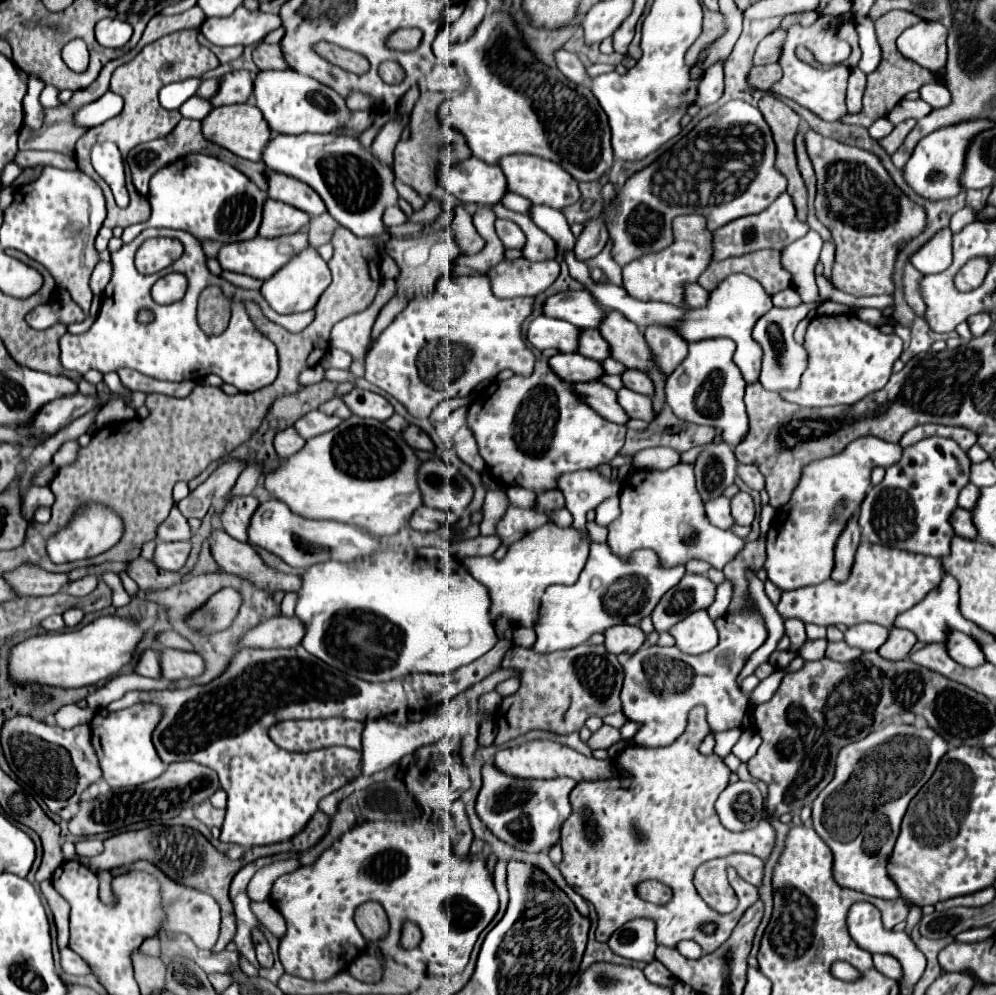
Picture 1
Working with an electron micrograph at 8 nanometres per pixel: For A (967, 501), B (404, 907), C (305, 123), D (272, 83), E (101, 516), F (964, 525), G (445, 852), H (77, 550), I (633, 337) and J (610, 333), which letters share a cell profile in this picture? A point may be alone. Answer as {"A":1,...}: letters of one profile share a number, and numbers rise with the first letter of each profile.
{"A":1,"B":2,"C":3,"D":3,"E":4,"F":5,"G":2,"H":4,"I":6,"J":6}

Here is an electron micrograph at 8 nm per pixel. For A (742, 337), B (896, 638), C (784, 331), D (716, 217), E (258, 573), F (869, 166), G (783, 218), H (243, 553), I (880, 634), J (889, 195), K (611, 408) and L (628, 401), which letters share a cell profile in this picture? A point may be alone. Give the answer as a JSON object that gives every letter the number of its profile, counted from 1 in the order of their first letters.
{"A":1,"B":2,"C":3,"D":4,"E":5,"F":6,"G":7,"H":5,"I":8,"J":6,"K":9,"L":10}

